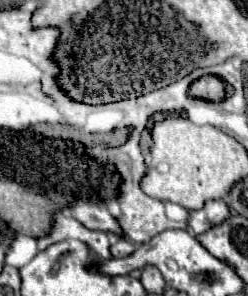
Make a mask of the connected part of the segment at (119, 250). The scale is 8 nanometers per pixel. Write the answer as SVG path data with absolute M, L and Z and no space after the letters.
M115 238L113 244L111 244L111 254L115 258L123 258L123 256L129 256L135 252L135 244L125 240L125 238Z

